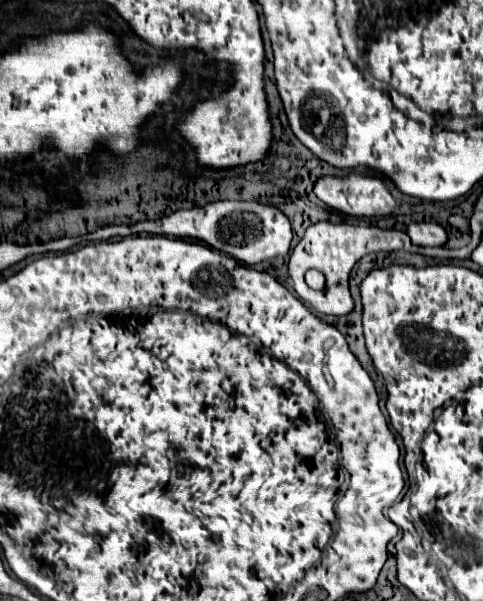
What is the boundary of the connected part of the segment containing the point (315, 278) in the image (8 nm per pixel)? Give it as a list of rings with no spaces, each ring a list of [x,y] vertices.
[[[310,269],[306,273],[306,283],[308,283],[310,289],[324,289],[324,275],[316,269]]]

